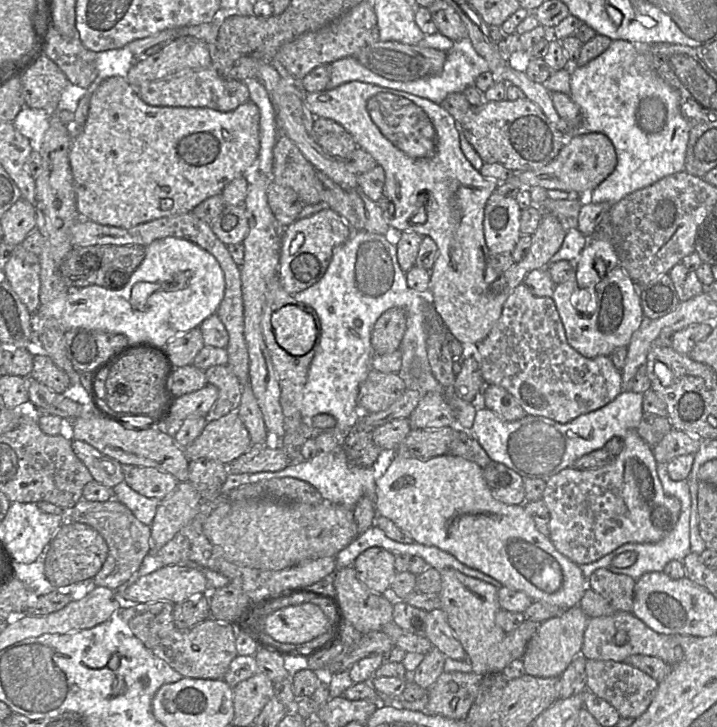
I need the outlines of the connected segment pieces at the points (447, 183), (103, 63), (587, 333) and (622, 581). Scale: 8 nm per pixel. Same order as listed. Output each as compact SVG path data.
M359 81L347 82L328 91L305 92L304 101L316 118L332 119L343 126L352 135L357 146L368 152L383 168L383 196L376 203L383 211L391 234L414 232L421 236L429 236L436 243L438 256L430 270L427 295L452 335L467 348L475 347L490 333L512 290L523 283L529 272L550 264L567 231L556 217L543 214L539 226L531 236L528 254L504 273L499 273L490 263L483 222L487 201L501 181L486 179L466 159L460 148L457 122L440 104L404 91Z
M128 47L96 52L94 65L97 77L91 87L87 89L92 92L97 86L109 77L123 77L126 79L128 71L135 64L136 58Z
M616 266L602 277L594 288L594 311L590 315L578 312L572 305L571 297L575 292L580 292L580 289L576 275L573 274L567 281L556 284L552 295L569 345L586 358L610 356L616 348L627 347L632 335L640 328L644 315L638 286L626 272L620 266Z
M607 568L595 570L587 580L588 588L599 593L616 611L632 612L636 580L628 575L609 571Z

